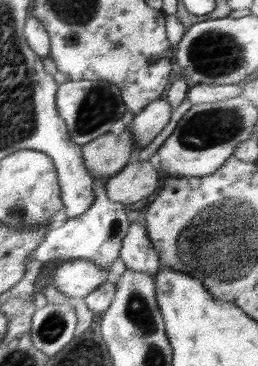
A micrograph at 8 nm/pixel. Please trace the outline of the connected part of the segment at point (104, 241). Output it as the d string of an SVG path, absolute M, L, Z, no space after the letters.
M95 179L95 203L83 214L66 220L64 225L54 230L48 230L46 239L40 247L30 255L28 261L50 261L53 259L83 259L97 263L109 274L109 267L119 258L123 247L123 239L127 235L128 217L127 207L121 203L113 202L107 196L106 179Z

